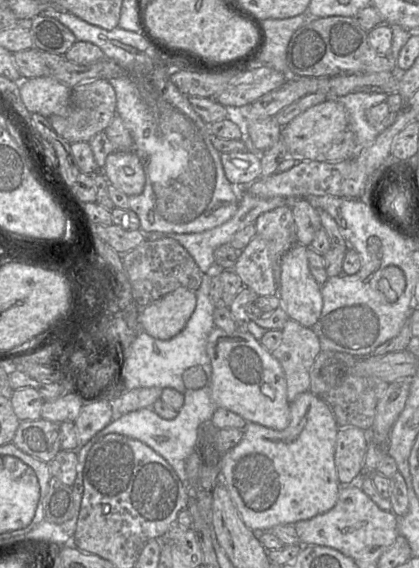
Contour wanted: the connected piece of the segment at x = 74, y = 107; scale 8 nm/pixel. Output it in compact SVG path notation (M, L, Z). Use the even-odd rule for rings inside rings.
M107 79L82 82L71 89L68 114L51 115L49 121L54 131L69 143L88 142L94 135L104 132L116 115L116 94Z

